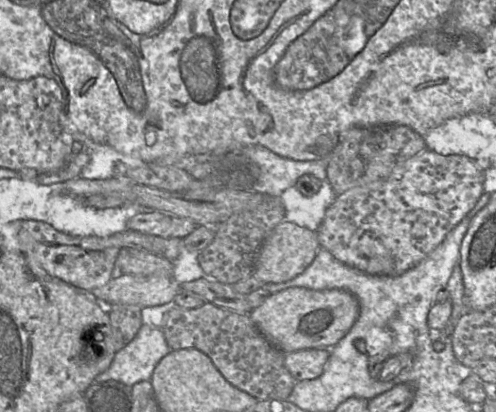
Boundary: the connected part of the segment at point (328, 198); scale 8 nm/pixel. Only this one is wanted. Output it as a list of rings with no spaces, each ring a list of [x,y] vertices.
[[[325,179],[321,182],[319,191],[312,197],[303,196],[295,186],[285,189],[278,197],[285,208],[285,222],[317,232],[326,210],[333,204],[337,195],[328,179]]]

